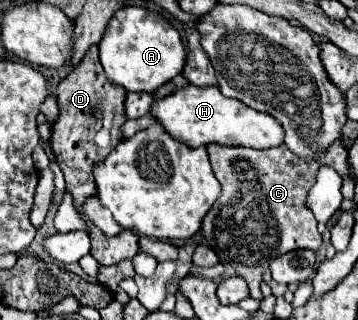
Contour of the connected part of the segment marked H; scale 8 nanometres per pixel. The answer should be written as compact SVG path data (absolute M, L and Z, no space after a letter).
M186 85L184 89L166 95L164 99L156 99L150 107L154 119L166 127L168 135L186 143L188 147L202 145L226 145L226 147L252 147L252 149L270 149L284 143L282 125L272 119L272 115L250 109L248 105L224 97L216 85L212 87L196 87Z

